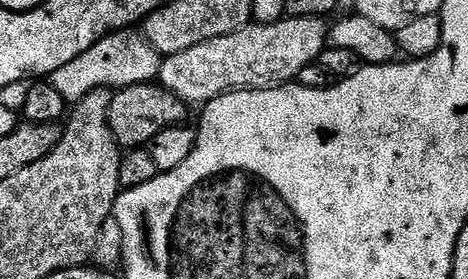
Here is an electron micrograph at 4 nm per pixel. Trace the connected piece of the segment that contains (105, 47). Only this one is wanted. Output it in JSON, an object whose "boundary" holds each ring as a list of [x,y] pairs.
{"boundary":[[[136,29],[114,31],[112,34],[102,37],[86,53],[78,53],[74,61],[62,65],[62,69],[50,76],[50,81],[58,93],[62,93],[65,104],[74,105],[86,97],[86,93],[94,93],[94,89],[119,89],[138,85],[139,83],[151,83],[159,76],[162,57],[148,44],[148,40]]]}

